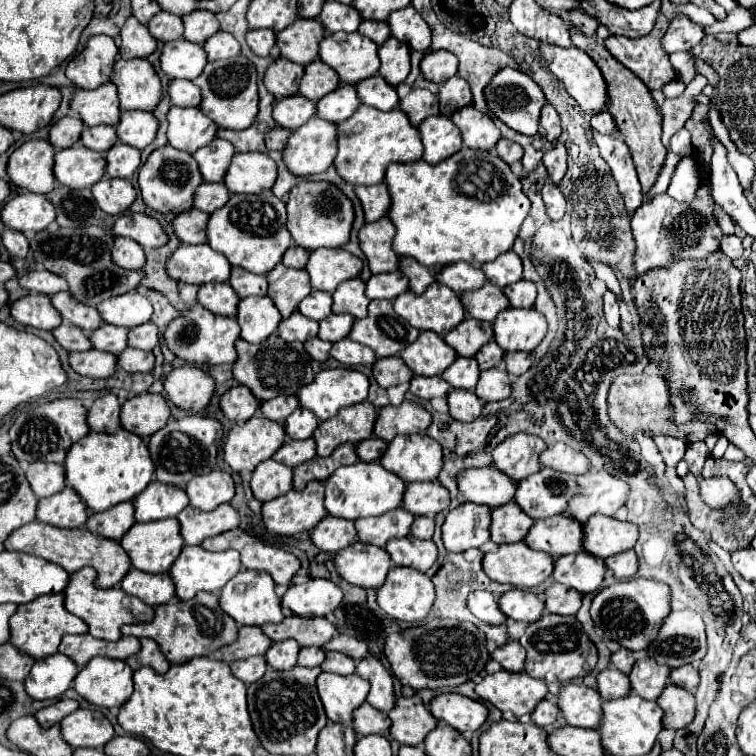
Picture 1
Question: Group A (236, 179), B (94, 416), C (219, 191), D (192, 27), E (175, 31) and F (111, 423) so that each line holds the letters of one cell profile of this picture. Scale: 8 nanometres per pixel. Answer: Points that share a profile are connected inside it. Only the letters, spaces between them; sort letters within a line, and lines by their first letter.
A
B F
C
D
E

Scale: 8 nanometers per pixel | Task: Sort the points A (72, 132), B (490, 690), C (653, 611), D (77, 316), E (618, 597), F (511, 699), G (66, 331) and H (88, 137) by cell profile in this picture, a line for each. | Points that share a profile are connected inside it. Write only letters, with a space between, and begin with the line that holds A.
A
B F
C E
D
G
H

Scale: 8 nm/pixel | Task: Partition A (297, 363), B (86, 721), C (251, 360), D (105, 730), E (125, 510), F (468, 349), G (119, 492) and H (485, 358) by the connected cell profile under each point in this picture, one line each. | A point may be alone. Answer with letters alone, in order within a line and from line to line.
A C
B D
E
F
G
H

